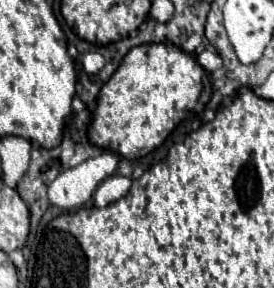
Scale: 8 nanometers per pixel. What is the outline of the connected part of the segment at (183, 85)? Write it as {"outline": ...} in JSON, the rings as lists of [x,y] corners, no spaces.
{"outline":[[[152,45],[134,47],[122,59],[120,67],[114,71],[108,83],[100,89],[96,101],[98,105],[88,125],[88,143],[102,147],[106,151],[112,149],[112,153],[120,155],[122,159],[136,161],[154,151],[158,145],[162,145],[162,141],[184,117],[188,117],[190,113],[200,113],[202,107],[208,103],[208,99],[210,99],[208,73],[202,71],[202,67],[192,59],[192,55],[188,55],[178,47],[152,47]]]}

